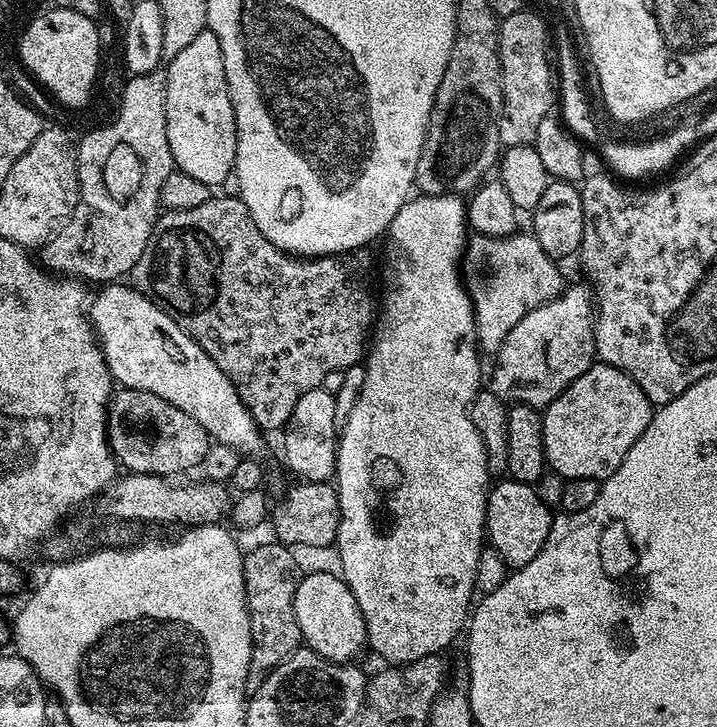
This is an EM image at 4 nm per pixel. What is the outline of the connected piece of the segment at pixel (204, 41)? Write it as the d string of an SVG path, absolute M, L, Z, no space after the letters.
M205 30L198 38L190 41L190 46L178 50L173 60L166 64L166 138L170 138L172 163L177 169L198 182L217 186L233 175L236 167L236 115L232 99L228 93L226 70L222 62L222 46L213 32Z

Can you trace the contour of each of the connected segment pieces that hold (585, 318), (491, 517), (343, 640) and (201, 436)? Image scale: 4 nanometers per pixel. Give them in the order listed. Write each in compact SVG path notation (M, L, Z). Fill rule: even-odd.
M581 282L573 286L565 287L560 295L555 296L550 302L530 310L514 330L508 332L504 345L500 347L495 357L496 369L492 372L492 384L490 391L499 400L511 406L514 404L525 404L531 408L541 410L548 407L554 398L558 398L586 370L591 368L597 359L596 343L596 316L594 315L594 293L587 283Z
M504 478L493 483L488 494L484 515L486 540L512 570L526 566L526 562L534 562L550 534L554 512L544 505L543 498L536 491L531 484Z
M312 572L301 575L300 584L294 594L294 614L298 618L298 626L303 643L313 652L320 655L323 660L329 660L335 664L350 664L357 658L360 651L365 651L368 635L366 634L366 622L358 610L358 602L350 590L350 586L344 577L332 572Z
M120 388L112 397L108 410L108 443L112 446L113 457L121 465L124 464L129 473L146 472L149 476L163 476L165 478L176 478L179 472L188 472L199 469L200 464L206 458L206 450L210 443L208 431L186 410L150 394L146 390L134 390L133 388Z

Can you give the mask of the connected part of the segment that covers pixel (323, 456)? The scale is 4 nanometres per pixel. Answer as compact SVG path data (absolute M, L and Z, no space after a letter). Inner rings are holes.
M323 386L310 390L298 398L294 414L282 429L284 435L284 460L290 471L304 482L328 482L336 475L336 450L338 447L338 425L334 422L335 395Z

